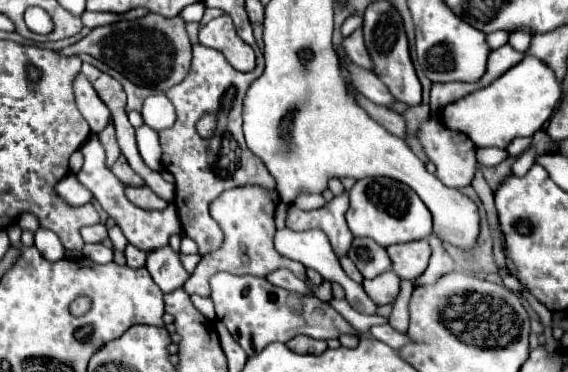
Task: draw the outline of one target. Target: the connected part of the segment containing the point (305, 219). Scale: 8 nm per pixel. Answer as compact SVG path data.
M342 192L318 210L304 212L304 210L298 210L292 206L288 212L286 226L292 230L320 228L328 236L336 254L346 254L350 248L350 242L354 240L354 236L350 234L350 230L346 226L346 220L344 220L346 210L348 210L348 194Z

